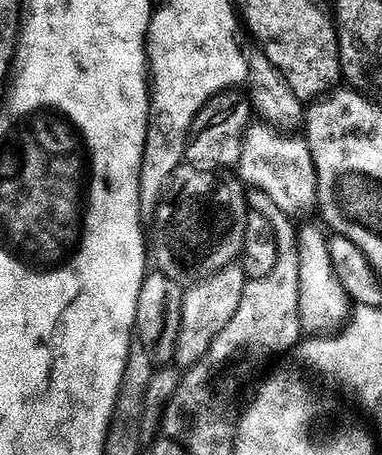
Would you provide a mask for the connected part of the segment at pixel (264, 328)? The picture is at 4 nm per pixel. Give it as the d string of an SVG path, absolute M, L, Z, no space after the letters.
M249 191L248 203L251 211L261 212L276 232L277 265L274 266L274 270L271 270L268 277L262 278L264 284L259 284L257 280L248 280L252 288L248 285L245 286L248 296L242 294L241 302L244 303L244 308L238 306L237 312L240 313L240 316L234 314L233 318L236 319L236 324L232 324L232 328L220 329L221 334L226 338L222 342L222 350L233 348L236 344L252 344L264 348L276 348L281 354L288 354L302 340L298 228L294 220L284 214L266 192Z

